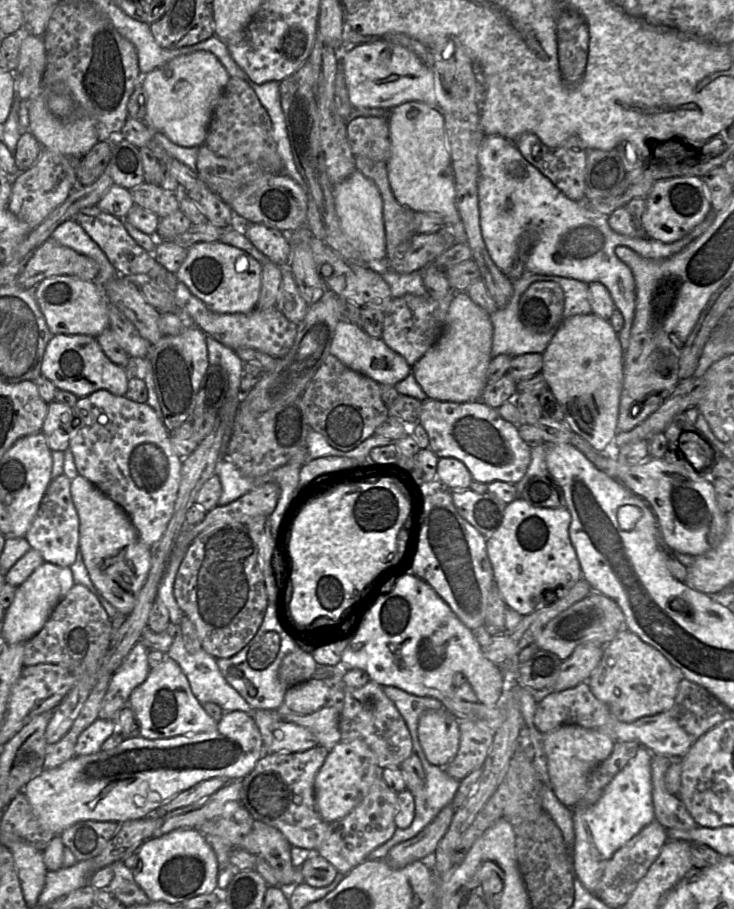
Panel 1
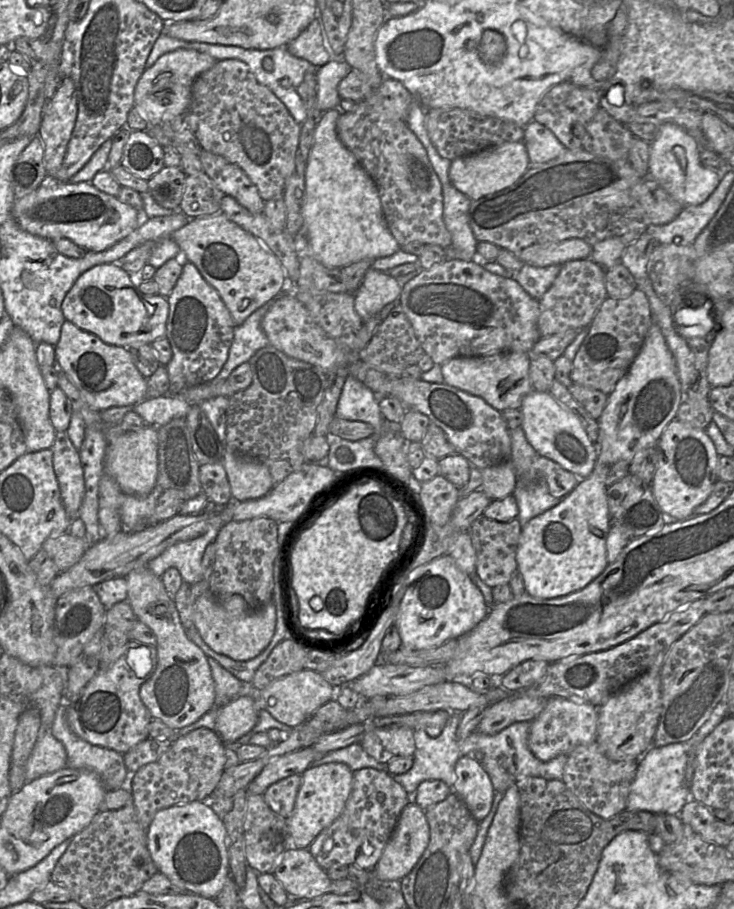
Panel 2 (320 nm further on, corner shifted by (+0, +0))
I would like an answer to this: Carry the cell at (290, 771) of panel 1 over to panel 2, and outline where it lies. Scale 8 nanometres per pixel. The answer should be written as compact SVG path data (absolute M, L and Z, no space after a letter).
M291 775L270 785L263 793L268 806L282 819L287 819L293 812L302 776Z

